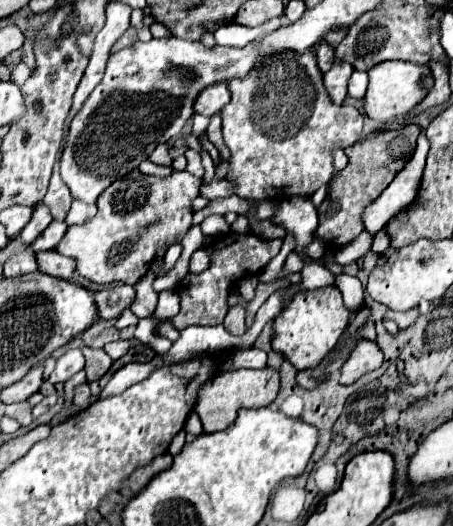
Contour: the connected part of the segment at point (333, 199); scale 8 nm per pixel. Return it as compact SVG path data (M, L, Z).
M413 123L397 131L379 131L373 137L357 141L357 145L351 145L345 151L349 163L345 171L335 171L331 185L327 189L327 197L317 209L319 213L319 225L315 229L317 237L325 239L327 245L337 247L353 241L363 231L363 223L361 223L363 209L381 195L381 191L393 181L393 177L409 161L409 157L415 151L415 141L419 131L421 127Z

